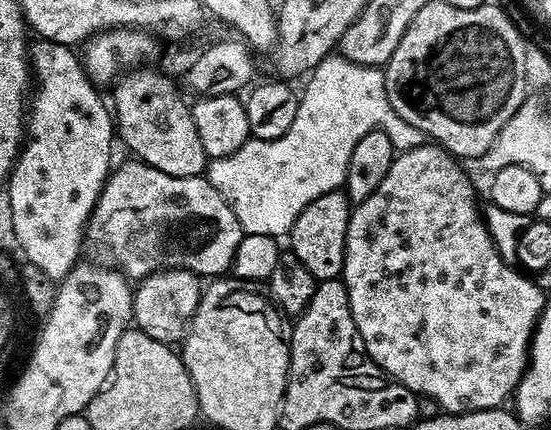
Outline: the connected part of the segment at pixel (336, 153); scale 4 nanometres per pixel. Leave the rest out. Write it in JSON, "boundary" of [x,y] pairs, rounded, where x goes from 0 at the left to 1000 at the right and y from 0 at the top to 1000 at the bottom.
{"boundary":[[[601,128],[563,163],[554,188],[555,209],[546,209],[537,277],[530,277],[530,295],[523,295],[523,305],[515,305],[508,323],[456,323],[443,330],[421,360],[387,367],[374,386],[374,419],[385,426],[385,435],[392,435],[392,444],[399,444],[410,467],[410,484],[425,495],[425,514],[439,530],[441,544],[517,553],[537,519],[544,491],[552,491],[552,481],[559,481],[566,463],[581,463],[581,453],[595,453],[626,433],[633,372],[646,333],[677,300],[688,300],[704,314],[719,351],[775,335],[773,312],[748,295],[748,286],[733,286],[733,277],[719,267],[711,240],[704,240],[701,174],[688,153],[648,151],[630,133]]]}

